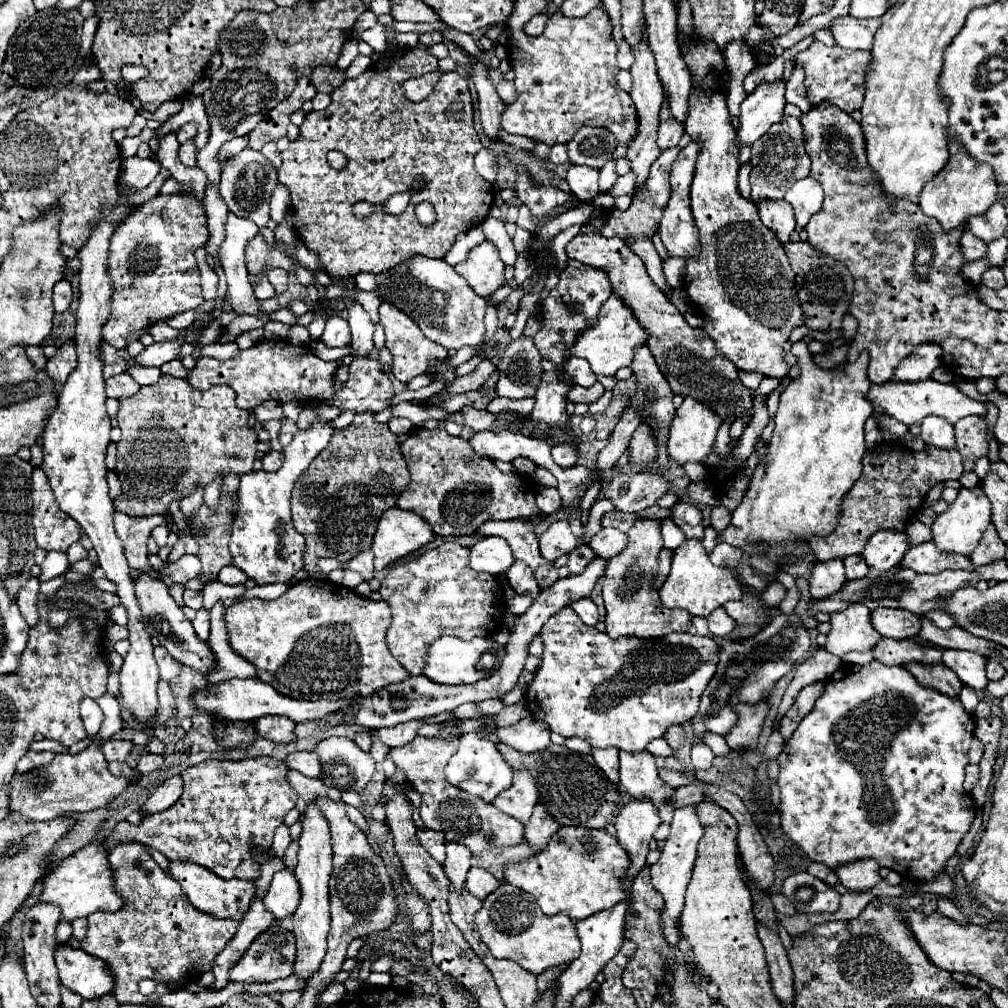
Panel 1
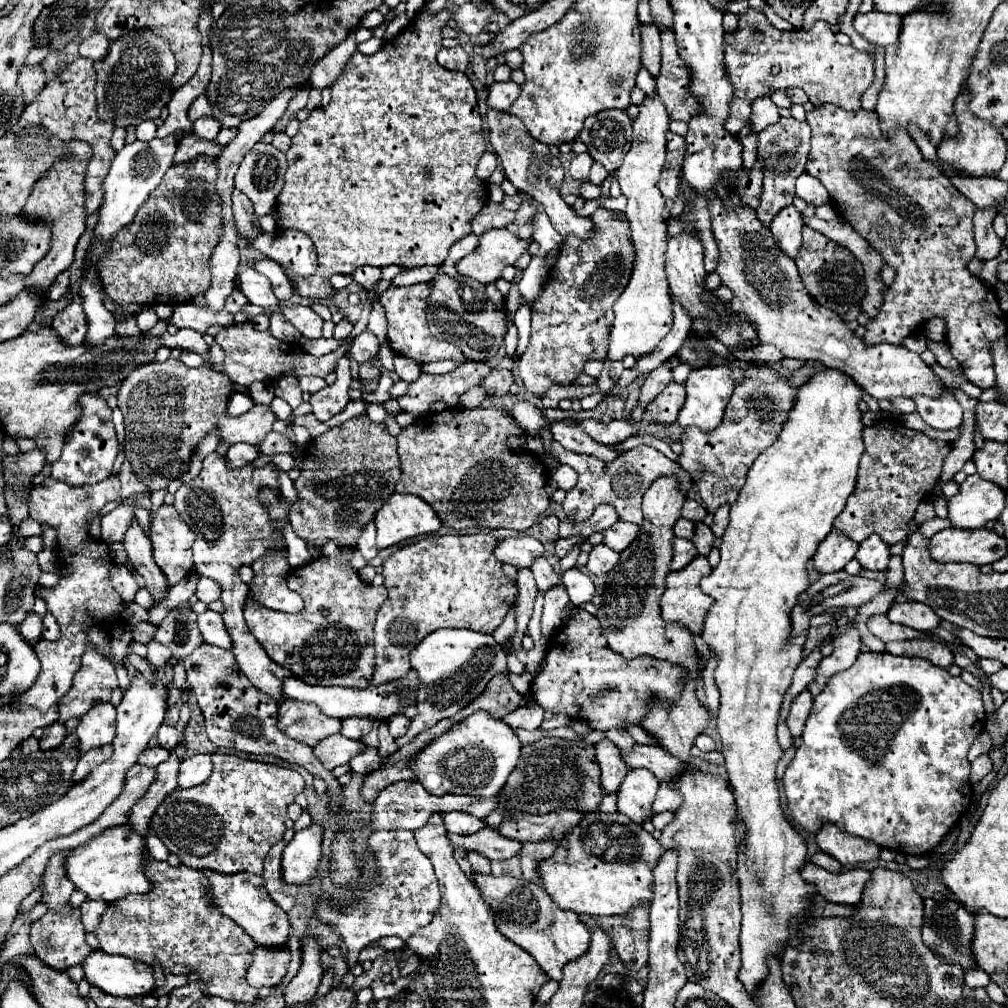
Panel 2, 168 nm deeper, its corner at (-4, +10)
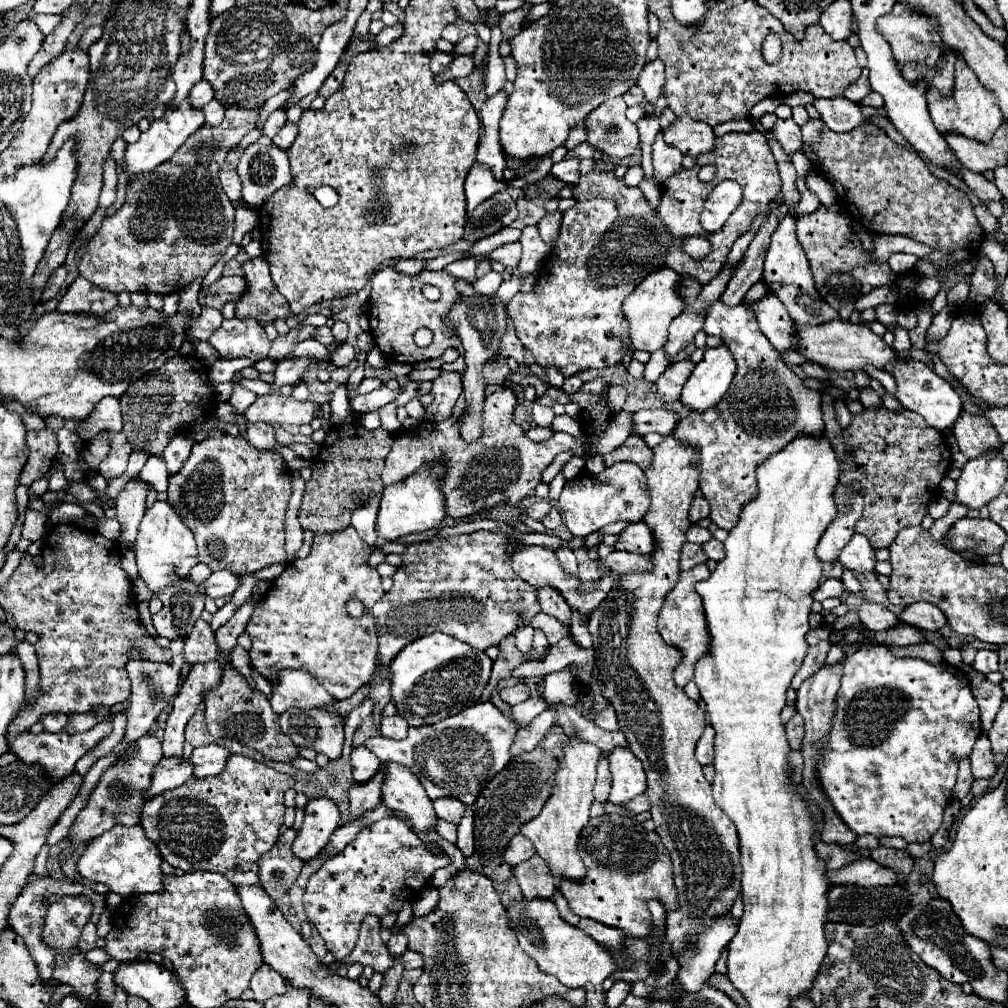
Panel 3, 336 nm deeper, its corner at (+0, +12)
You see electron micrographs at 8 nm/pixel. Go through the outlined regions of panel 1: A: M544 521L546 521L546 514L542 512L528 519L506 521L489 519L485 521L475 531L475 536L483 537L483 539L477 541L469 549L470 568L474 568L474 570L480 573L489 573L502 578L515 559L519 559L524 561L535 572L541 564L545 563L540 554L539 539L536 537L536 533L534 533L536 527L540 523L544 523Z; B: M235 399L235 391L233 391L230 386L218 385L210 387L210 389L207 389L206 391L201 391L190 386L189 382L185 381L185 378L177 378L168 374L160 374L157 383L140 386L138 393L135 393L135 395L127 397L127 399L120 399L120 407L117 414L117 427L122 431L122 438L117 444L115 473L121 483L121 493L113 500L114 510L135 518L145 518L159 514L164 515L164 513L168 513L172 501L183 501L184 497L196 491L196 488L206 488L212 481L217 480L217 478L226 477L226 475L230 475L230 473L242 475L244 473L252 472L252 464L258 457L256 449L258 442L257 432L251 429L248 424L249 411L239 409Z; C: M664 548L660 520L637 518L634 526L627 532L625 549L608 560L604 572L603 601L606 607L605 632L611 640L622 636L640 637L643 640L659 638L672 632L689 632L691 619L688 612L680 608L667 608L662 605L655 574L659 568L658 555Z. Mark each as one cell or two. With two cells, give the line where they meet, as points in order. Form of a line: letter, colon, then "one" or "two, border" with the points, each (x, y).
A: two, border (483, 537), (487, 535), (500, 536), (507, 543), (515, 558)
B: one
C: one

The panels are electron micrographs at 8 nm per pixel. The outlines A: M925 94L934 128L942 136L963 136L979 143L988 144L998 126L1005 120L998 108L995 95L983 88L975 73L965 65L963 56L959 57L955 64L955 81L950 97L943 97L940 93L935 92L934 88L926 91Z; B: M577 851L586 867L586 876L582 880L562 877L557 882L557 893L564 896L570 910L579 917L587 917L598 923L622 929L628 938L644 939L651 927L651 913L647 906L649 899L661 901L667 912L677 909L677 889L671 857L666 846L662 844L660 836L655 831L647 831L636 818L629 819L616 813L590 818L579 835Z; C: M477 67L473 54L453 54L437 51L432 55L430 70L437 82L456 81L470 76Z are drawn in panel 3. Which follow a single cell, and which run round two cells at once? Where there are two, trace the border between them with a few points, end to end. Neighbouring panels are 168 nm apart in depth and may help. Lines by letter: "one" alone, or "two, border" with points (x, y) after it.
A: one
B: one
C: two, border (456, 55), (444, 71), (435, 74)

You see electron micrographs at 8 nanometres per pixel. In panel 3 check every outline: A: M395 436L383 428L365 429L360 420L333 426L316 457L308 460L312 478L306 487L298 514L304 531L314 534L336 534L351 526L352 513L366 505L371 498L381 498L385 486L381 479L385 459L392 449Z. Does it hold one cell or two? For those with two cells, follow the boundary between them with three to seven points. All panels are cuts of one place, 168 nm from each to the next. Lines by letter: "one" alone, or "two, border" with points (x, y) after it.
A: one

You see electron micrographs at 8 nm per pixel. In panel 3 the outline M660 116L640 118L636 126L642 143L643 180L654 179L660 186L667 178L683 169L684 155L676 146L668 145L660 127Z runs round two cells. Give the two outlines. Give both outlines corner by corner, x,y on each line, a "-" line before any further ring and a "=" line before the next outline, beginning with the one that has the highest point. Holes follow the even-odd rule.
651,116
650,118
640,118
636,126
639,133
639,140
642,143
642,160
640,166
643,168
643,180
649,181
654,176
653,161
652,161
652,145
656,139
656,135
662,131
660,127
660,116
=
663,131
656,135
656,139
652,145
653,155
653,179
657,181
660,186
667,178
683,169
682,159
684,155
676,146
668,145
665,141

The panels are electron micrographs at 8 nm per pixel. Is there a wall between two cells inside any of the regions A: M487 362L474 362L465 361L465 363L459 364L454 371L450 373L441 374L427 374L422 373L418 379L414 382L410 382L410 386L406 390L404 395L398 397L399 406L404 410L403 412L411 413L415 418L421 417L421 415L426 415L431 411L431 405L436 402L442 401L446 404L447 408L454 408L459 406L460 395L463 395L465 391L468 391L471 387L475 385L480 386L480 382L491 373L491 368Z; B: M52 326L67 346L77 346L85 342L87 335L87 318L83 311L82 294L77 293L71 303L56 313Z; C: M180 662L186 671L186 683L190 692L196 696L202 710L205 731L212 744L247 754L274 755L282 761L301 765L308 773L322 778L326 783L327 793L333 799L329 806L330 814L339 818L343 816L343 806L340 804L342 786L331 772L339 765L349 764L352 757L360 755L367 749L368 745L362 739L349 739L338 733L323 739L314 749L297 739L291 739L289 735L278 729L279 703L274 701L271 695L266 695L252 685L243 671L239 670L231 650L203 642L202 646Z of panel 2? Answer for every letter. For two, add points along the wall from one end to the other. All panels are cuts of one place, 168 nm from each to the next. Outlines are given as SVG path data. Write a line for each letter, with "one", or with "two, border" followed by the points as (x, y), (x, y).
A: one
B: one
C: two, border (314, 749), (316, 757), (330, 772)

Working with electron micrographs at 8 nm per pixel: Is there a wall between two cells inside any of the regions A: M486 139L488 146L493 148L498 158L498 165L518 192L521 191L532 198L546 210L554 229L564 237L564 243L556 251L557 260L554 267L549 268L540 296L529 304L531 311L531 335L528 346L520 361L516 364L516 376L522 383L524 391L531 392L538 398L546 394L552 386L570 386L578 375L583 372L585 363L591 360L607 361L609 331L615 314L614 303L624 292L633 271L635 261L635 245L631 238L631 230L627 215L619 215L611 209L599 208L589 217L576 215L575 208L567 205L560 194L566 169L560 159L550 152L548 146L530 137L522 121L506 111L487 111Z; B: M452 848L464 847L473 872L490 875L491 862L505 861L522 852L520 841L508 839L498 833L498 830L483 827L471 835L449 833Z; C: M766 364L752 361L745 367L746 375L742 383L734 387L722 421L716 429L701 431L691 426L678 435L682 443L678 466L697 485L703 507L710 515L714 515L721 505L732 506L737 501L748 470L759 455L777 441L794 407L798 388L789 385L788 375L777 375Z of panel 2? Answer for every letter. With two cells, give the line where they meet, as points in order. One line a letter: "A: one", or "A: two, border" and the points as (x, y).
A: two, border (588, 218), (592, 221), (593, 229), (586, 237), (577, 237), (570, 233), (564, 238)
B: two, border (467, 850), (480, 851), (490, 862)
C: one

